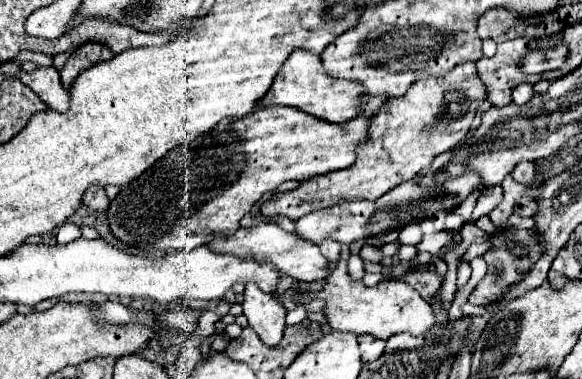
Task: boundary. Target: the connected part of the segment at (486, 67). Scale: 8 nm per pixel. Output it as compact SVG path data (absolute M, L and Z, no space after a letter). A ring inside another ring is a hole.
M527 38L505 40L497 46L497 54L493 58L477 60L477 74L487 86L487 100L493 106L505 106L511 102L511 92L515 86L527 82L537 84L539 80L557 80L565 76L565 70L545 72L537 76L529 76L521 72L521 58L527 54Z

